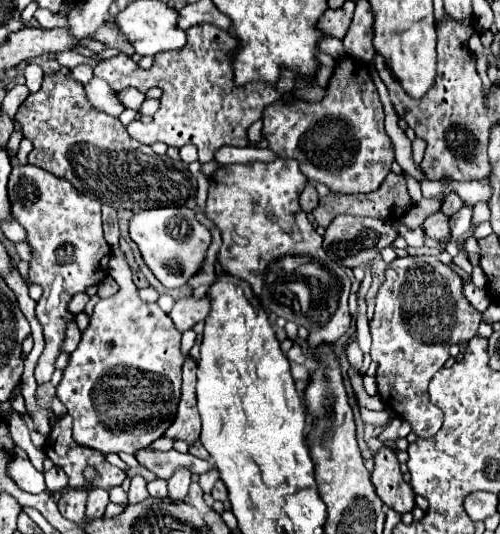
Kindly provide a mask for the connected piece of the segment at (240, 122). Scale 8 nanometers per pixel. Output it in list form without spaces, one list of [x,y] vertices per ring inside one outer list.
[[[197,24],[187,30],[187,44],[181,50],[159,52],[149,70],[139,68],[129,56],[119,54],[103,60],[93,74],[103,78],[115,92],[125,88],[137,88],[139,92],[147,92],[151,86],[159,86],[163,90],[161,106],[155,112],[151,124],[143,124],[134,120],[126,126],[129,136],[143,144],[165,142],[167,146],[185,146],[195,144],[199,152],[199,162],[211,162],[213,152],[219,146],[249,146],[247,130],[253,122],[261,120],[265,106],[277,102],[285,92],[293,90],[295,76],[291,72],[281,72],[281,80],[277,86],[267,84],[247,84],[245,88],[233,86],[233,74],[229,66],[229,54],[237,46],[233,36],[213,24]]]

